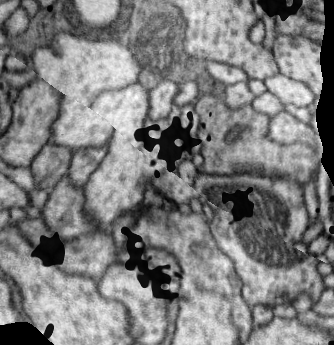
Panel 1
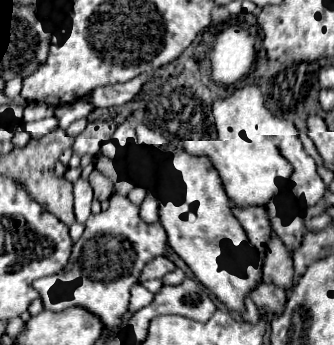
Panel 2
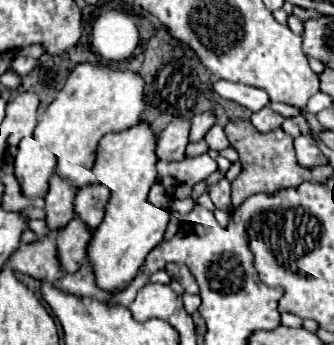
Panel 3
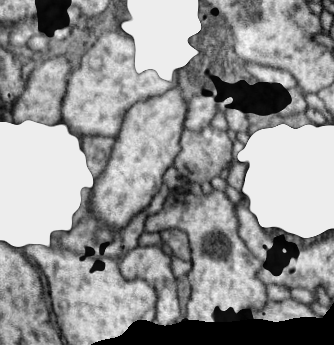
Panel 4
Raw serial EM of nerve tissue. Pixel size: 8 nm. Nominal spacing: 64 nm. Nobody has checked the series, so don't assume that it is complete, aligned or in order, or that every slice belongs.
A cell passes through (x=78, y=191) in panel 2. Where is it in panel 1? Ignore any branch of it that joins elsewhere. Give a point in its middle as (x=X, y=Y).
(x=188, y=172)

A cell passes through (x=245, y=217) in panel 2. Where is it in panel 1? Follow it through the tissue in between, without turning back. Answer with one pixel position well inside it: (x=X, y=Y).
(x=85, y=161)

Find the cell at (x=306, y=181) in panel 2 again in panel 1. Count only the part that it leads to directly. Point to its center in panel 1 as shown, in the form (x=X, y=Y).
(x=34, y=111)

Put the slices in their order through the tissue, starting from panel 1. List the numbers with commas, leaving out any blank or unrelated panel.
1, 4, 3, 2

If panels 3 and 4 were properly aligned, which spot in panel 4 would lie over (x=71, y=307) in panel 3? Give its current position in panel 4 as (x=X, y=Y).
(x=58, y=264)

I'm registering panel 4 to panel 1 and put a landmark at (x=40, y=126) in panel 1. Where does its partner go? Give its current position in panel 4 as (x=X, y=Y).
(x=61, y=96)

